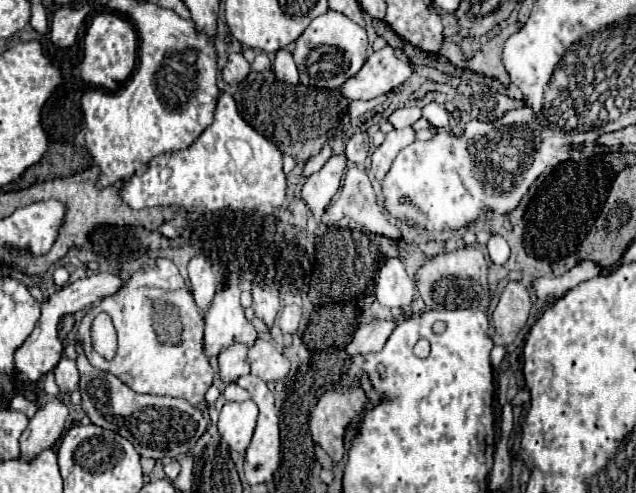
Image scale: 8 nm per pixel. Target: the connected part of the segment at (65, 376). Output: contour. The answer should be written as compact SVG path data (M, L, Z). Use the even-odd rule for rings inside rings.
M62 357L62 361L56 365L54 373L56 373L56 383L58 383L60 391L64 391L64 393L78 391L78 369L76 369L74 361L70 361L68 357Z

